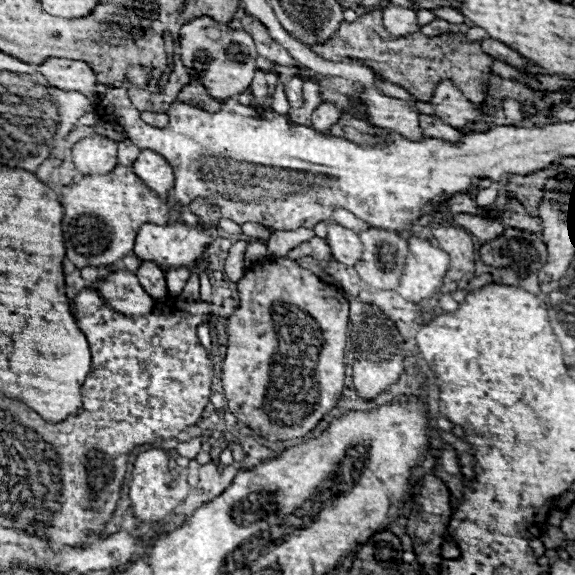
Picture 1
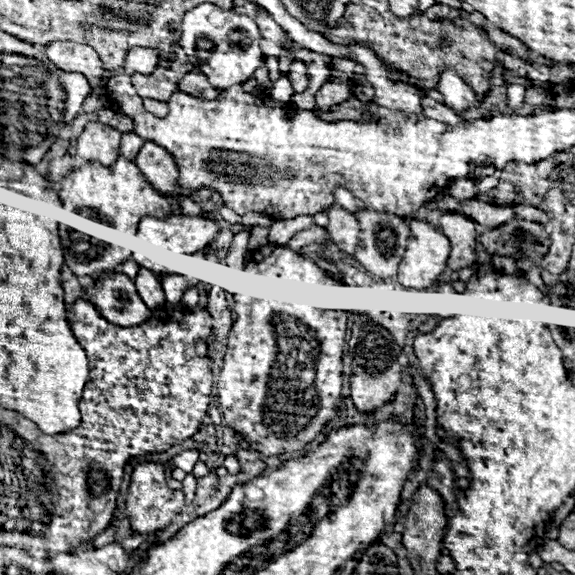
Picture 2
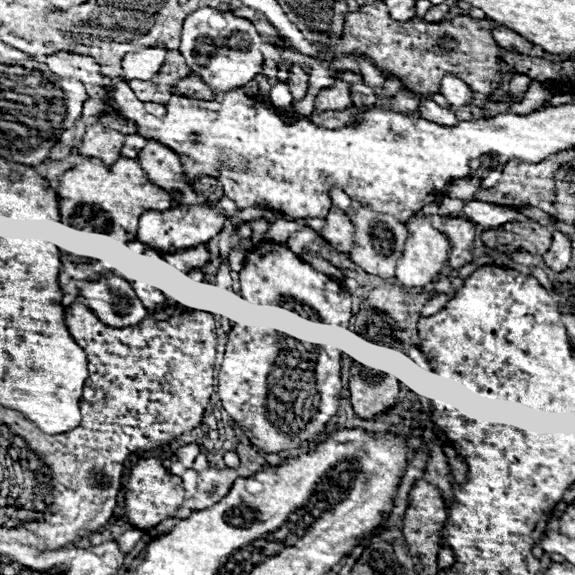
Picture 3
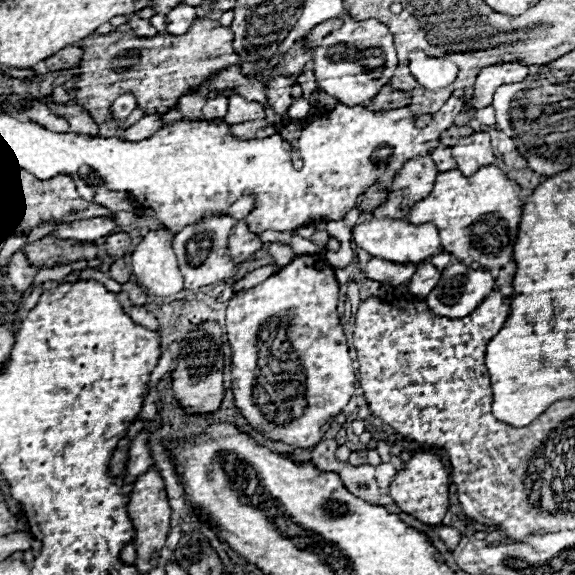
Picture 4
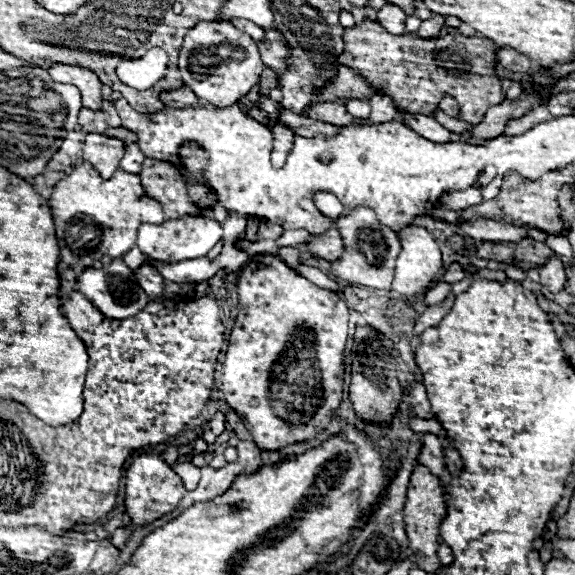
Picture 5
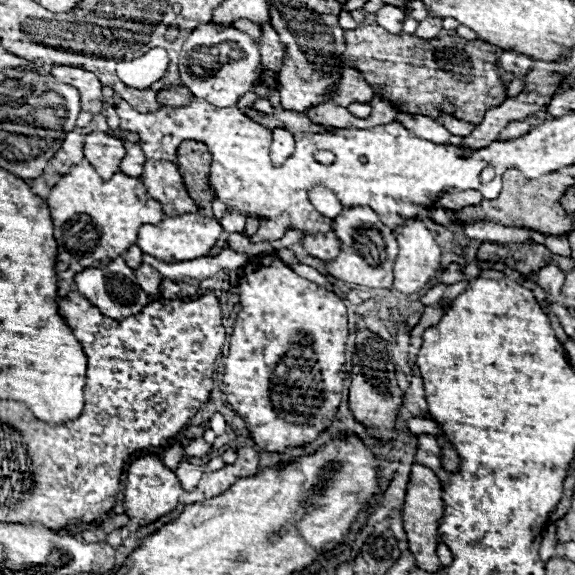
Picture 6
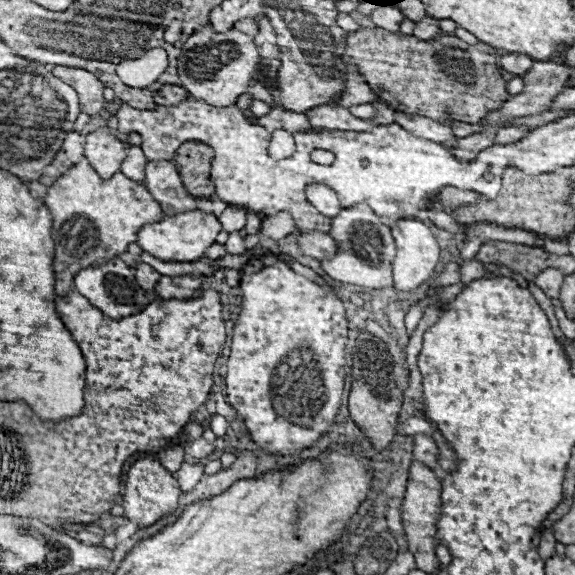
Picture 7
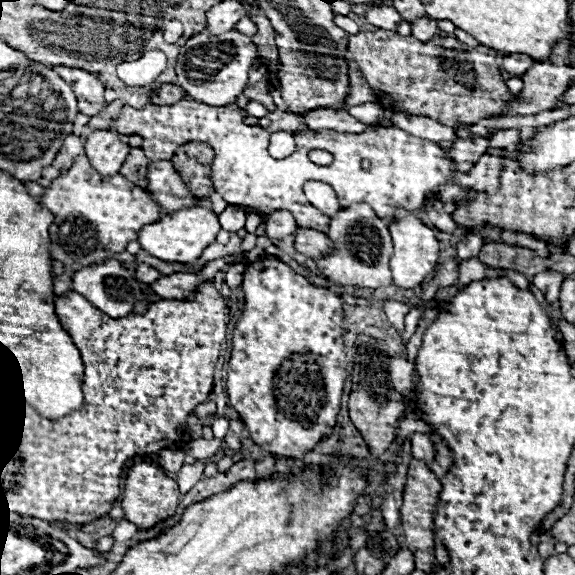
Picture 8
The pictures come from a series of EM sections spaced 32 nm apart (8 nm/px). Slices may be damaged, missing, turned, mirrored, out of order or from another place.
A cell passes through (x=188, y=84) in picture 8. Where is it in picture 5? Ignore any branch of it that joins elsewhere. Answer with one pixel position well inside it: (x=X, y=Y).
(x=222, y=65)

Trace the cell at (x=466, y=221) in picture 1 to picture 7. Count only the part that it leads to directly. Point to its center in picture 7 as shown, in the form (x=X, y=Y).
(x=488, y=234)

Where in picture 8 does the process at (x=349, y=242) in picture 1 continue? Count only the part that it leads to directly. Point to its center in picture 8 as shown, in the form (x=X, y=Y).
(x=311, y=243)

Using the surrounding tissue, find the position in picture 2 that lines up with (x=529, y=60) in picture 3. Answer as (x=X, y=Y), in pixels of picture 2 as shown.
(x=527, y=65)

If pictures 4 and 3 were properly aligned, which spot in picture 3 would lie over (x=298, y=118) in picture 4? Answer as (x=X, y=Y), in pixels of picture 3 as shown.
(x=279, y=105)

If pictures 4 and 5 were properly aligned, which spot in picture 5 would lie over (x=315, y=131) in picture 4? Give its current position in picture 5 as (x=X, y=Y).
(x=259, y=131)

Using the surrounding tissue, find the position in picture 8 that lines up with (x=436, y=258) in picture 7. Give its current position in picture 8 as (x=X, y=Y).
(x=436, y=258)

